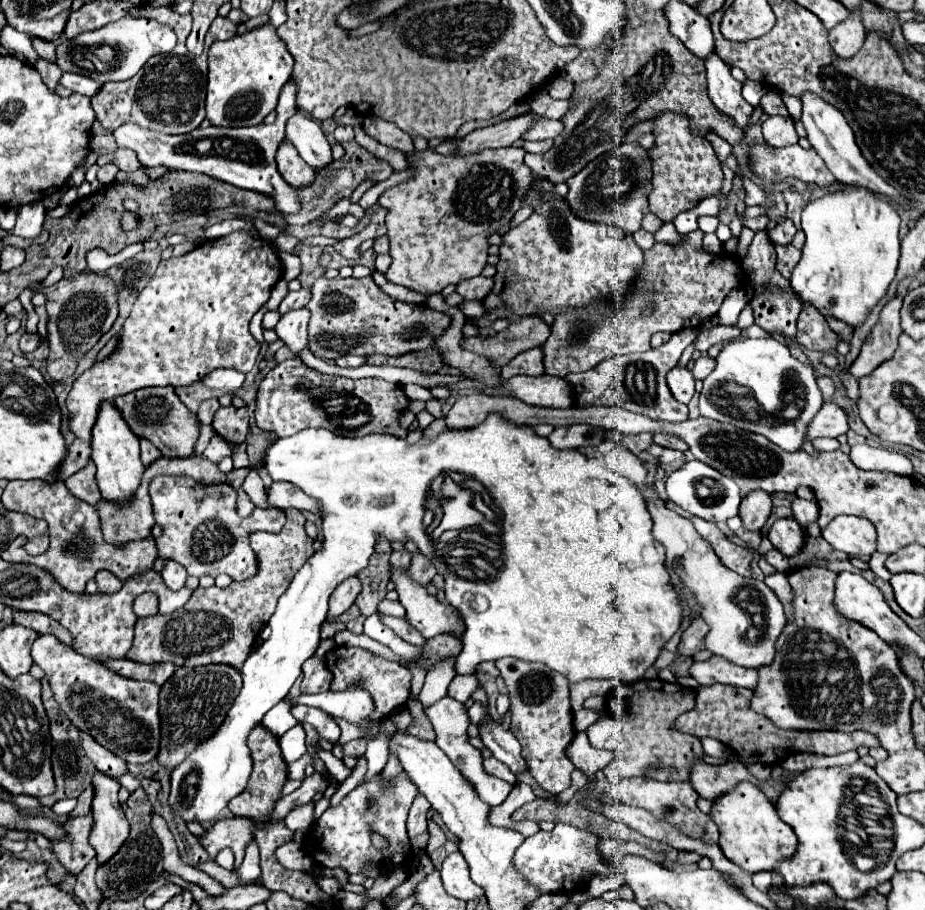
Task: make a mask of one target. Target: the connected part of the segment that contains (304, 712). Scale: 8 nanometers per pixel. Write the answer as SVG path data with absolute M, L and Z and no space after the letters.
M302 704L292 706L292 714L296 716L296 720L298 720L300 724L304 724L304 722L312 724L312 726L318 730L320 738L326 738L326 740L330 740L330 742L336 742L336 740L340 738L340 728L338 728L336 720L334 720L330 714L318 710L318 708L302 706Z

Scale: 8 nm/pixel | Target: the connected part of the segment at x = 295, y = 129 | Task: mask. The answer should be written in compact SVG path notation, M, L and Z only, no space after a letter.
M296 110L296 114L286 122L286 138L312 168L318 170L332 162L330 144L324 132L320 130L318 122L308 118L302 110Z

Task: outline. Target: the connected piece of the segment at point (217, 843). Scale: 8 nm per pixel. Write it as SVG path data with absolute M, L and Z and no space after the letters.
M234 816L230 820L218 820L212 828L208 828L206 836L202 836L200 842L204 844L206 852L212 858L216 858L218 850L222 850L224 846L232 848L232 852L236 856L234 866L238 868L240 862L244 860L246 846L254 840L254 830L256 830L256 824L250 822L250 818Z

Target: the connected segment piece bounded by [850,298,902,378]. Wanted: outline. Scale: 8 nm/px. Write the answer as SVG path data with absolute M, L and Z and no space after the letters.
M894 298L882 308L878 322L874 324L872 332L862 344L860 356L854 360L850 368L850 374L854 378L862 378L870 374L876 366L880 366L882 362L894 356L898 348L898 336L902 332L900 330L900 306L902 306L902 300Z

